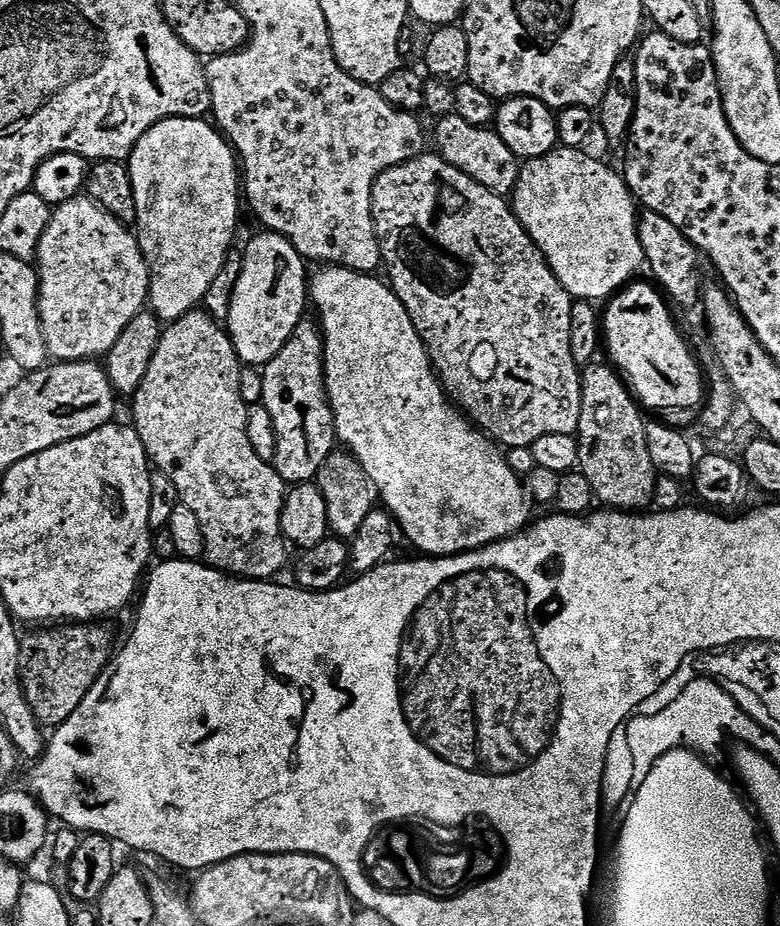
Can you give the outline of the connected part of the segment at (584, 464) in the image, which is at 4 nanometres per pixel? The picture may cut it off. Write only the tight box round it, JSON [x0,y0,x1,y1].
[578,363,658,513]

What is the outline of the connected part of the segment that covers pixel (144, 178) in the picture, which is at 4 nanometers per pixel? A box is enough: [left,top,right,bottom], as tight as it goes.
[126,118,242,322]

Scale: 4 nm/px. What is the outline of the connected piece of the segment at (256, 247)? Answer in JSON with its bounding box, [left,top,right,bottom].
[226,230,310,366]

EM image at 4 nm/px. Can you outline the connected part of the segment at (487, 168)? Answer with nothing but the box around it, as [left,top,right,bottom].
[435,114,522,198]

